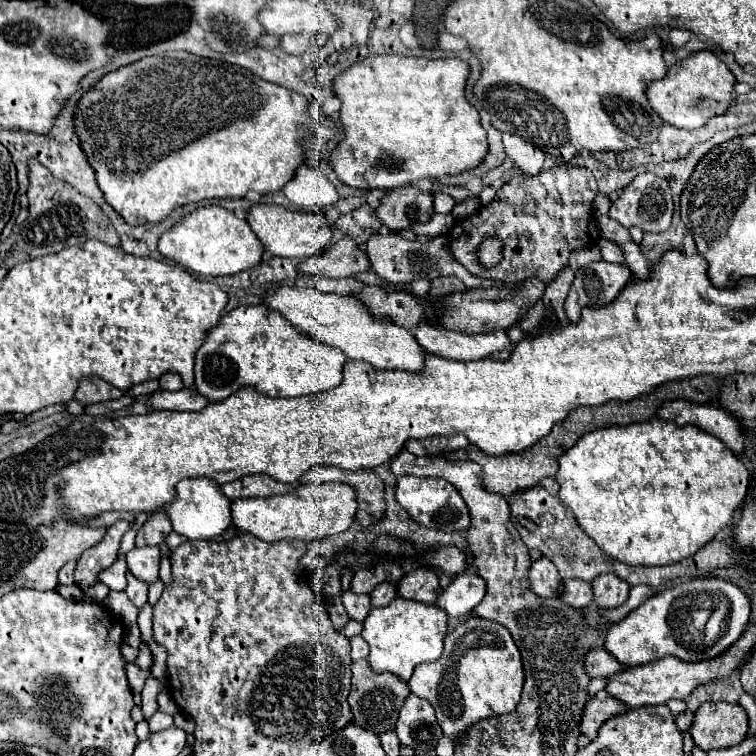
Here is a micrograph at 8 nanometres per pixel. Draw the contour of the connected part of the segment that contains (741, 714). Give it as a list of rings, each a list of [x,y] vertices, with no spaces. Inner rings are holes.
[[[704,701],[694,713],[690,727],[692,741],[702,749],[734,747],[746,739],[748,715],[738,703]]]

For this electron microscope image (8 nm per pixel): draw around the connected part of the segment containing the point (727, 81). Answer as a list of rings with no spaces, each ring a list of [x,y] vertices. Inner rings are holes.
[[[698,51],[690,57],[686,57],[684,61],[678,61],[674,67],[670,67],[668,75],[664,79],[654,81],[648,87],[648,101],[664,123],[676,125],[680,129],[698,129],[698,127],[706,125],[708,119],[728,111],[728,107],[734,103],[734,83],[736,83],[736,79],[724,61],[720,61],[712,51]]]

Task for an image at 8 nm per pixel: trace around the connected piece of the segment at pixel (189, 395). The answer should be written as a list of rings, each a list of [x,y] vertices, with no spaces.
[[[180,389],[180,391],[156,391],[152,393],[150,407],[166,409],[166,411],[202,411],[210,401],[200,395],[196,389]]]

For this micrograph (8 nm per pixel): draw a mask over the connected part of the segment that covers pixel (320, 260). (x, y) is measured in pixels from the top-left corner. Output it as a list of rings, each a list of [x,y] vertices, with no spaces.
[[[350,237],[340,239],[324,253],[300,263],[300,273],[330,277],[330,279],[352,277],[366,269],[370,269],[370,261],[366,253],[356,245],[356,241],[352,241]]]

